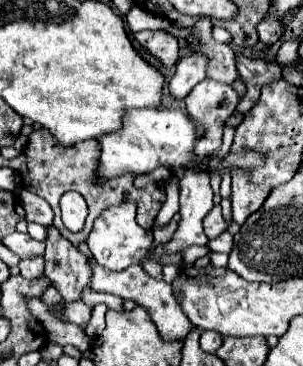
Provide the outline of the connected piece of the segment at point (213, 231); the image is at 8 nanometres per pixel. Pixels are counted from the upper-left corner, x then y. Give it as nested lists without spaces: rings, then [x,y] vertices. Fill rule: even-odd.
[[[214,206],[214,208],[206,214],[206,218],[204,218],[204,232],[206,232],[206,236],[212,240],[212,238],[220,236],[226,228],[228,228],[228,224],[226,224],[224,218],[222,218],[220,206]]]

